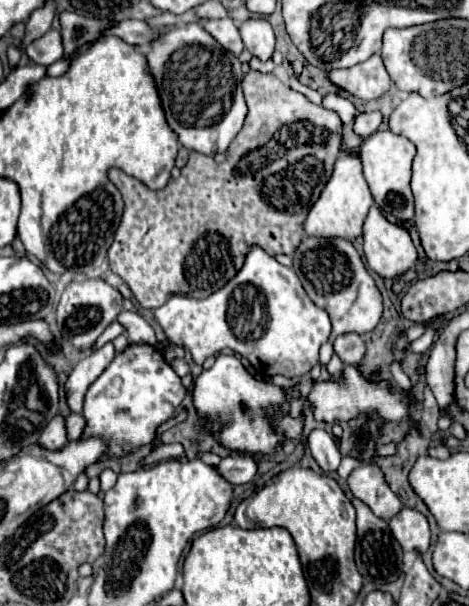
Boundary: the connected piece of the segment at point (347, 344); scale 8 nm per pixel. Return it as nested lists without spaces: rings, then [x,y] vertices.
[[[357,334],[337,336],[333,342],[333,348],[335,348],[335,354],[341,358],[341,362],[347,366],[357,366],[365,354],[363,338]]]

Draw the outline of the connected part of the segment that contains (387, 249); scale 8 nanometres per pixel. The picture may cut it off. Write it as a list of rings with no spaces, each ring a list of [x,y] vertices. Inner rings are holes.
[[[371,206],[369,214],[367,214],[367,220],[363,226],[363,240],[365,240],[363,252],[365,252],[367,266],[385,280],[397,280],[417,264],[417,248],[413,246],[409,232],[397,224],[391,224],[389,220],[385,220],[385,216],[379,212],[377,206]]]

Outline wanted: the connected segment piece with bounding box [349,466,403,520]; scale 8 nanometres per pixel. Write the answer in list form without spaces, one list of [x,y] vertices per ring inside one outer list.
[[[377,466],[355,468],[349,476],[349,486],[353,496],[365,502],[371,508],[371,512],[381,520],[391,520],[403,508],[403,504],[391,492]]]

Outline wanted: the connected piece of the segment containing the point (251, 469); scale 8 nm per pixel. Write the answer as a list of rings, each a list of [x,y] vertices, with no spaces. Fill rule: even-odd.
[[[239,454],[239,456],[227,456],[219,462],[217,472],[233,486],[237,484],[247,484],[253,480],[257,472],[255,458],[249,454]]]

